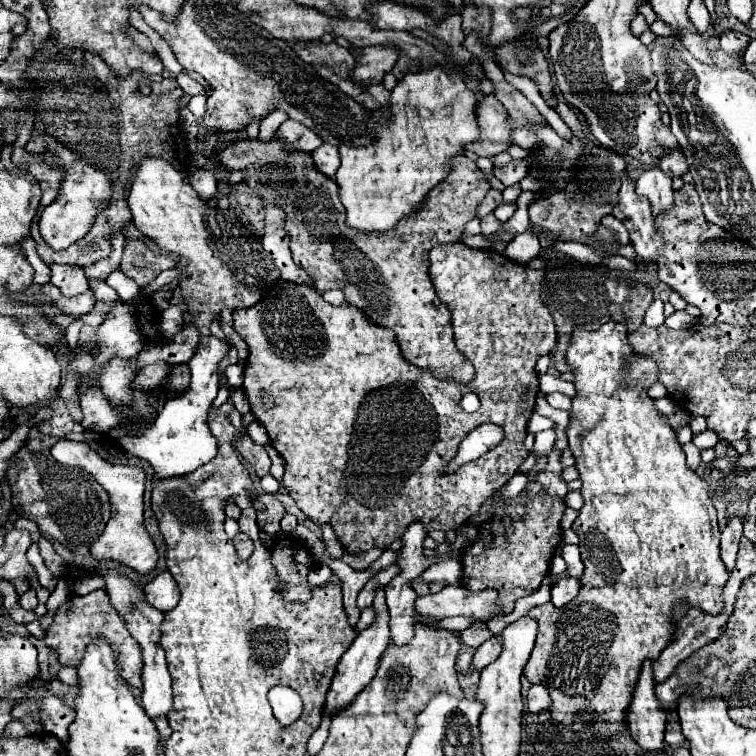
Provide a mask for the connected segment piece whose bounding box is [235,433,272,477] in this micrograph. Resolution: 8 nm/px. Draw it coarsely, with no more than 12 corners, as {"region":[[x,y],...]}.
{"region":[[241,433],[235,447],[257,477],[270,472],[271,457],[263,445]]}

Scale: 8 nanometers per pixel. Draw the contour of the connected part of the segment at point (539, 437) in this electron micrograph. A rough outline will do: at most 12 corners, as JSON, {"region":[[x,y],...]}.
{"region":[[553,429],[535,435],[533,453],[551,453],[555,443]]}

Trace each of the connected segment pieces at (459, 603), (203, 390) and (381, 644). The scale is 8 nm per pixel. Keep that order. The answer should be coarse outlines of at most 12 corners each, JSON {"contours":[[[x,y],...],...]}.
{"contours":[[[447,585],[421,595],[415,609],[423,619],[465,615],[477,621],[503,616],[497,591],[469,593]],[[201,337],[189,391],[121,447],[155,479],[189,475],[217,455],[207,415],[227,339]],[[385,591],[377,619],[343,653],[327,691],[323,715],[349,707],[367,687],[389,645]]]}

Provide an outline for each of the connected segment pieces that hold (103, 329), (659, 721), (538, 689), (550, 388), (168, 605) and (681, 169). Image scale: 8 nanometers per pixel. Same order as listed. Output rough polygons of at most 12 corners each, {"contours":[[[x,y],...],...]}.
{"contours":[[[119,303],[97,329],[95,371],[145,341]],[[645,661],[627,713],[633,741],[665,751],[665,709]],[[541,685],[527,693],[529,711],[549,711],[549,693]],[[548,373],[539,376],[542,395],[561,392],[572,398],[576,389],[572,382]],[[169,571],[145,585],[145,599],[159,611],[179,603],[179,587]],[[683,153],[665,155],[659,167],[665,175],[683,177],[689,171]]]}

